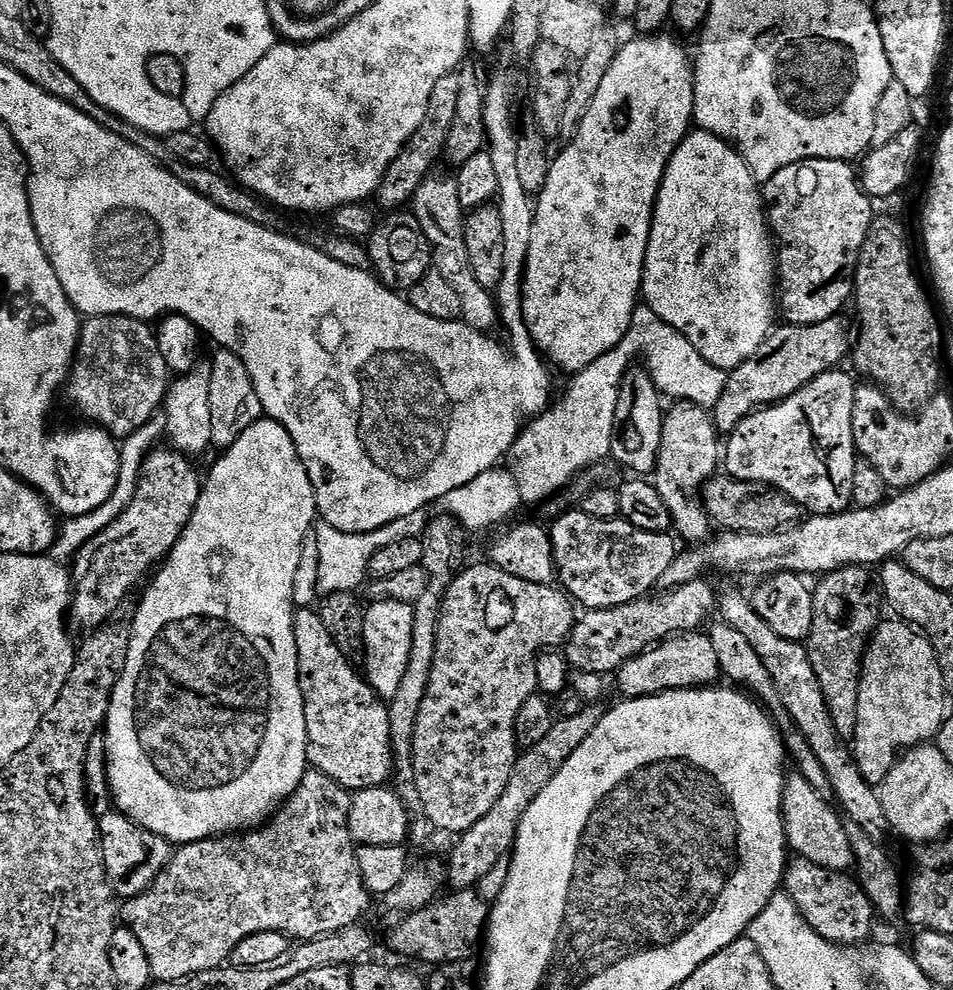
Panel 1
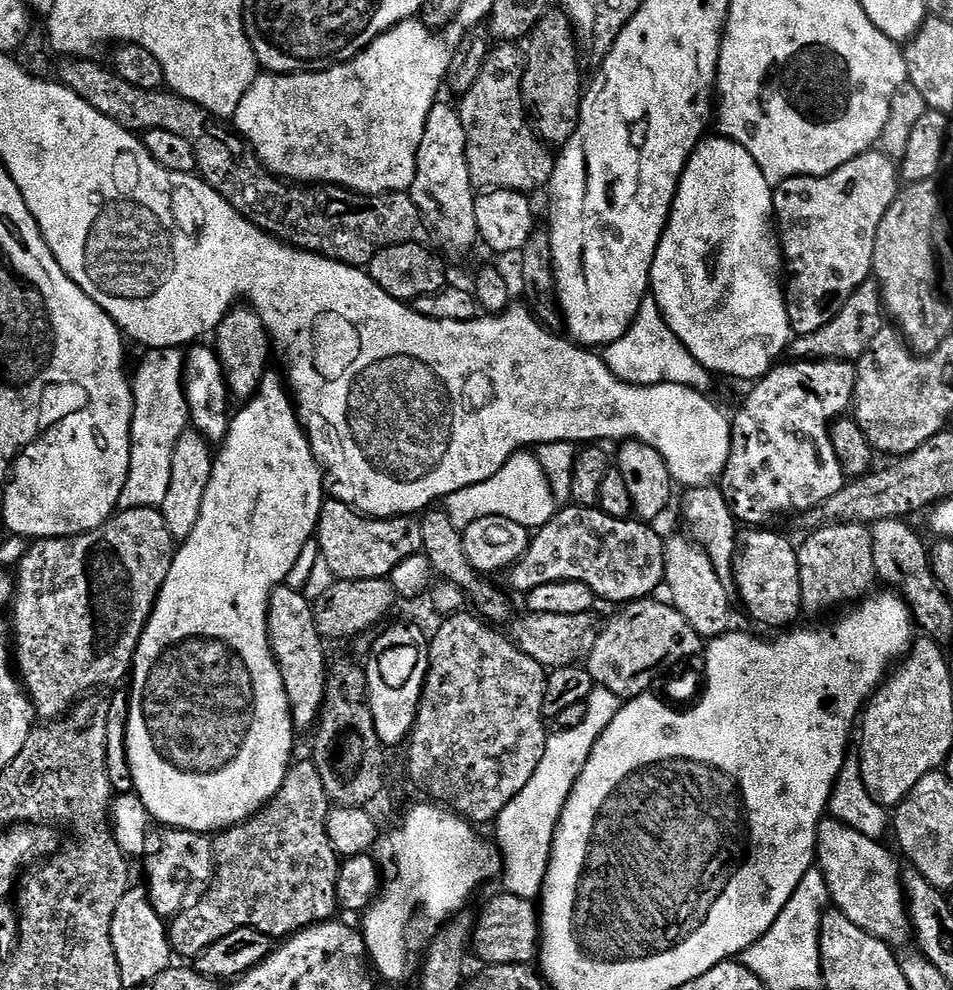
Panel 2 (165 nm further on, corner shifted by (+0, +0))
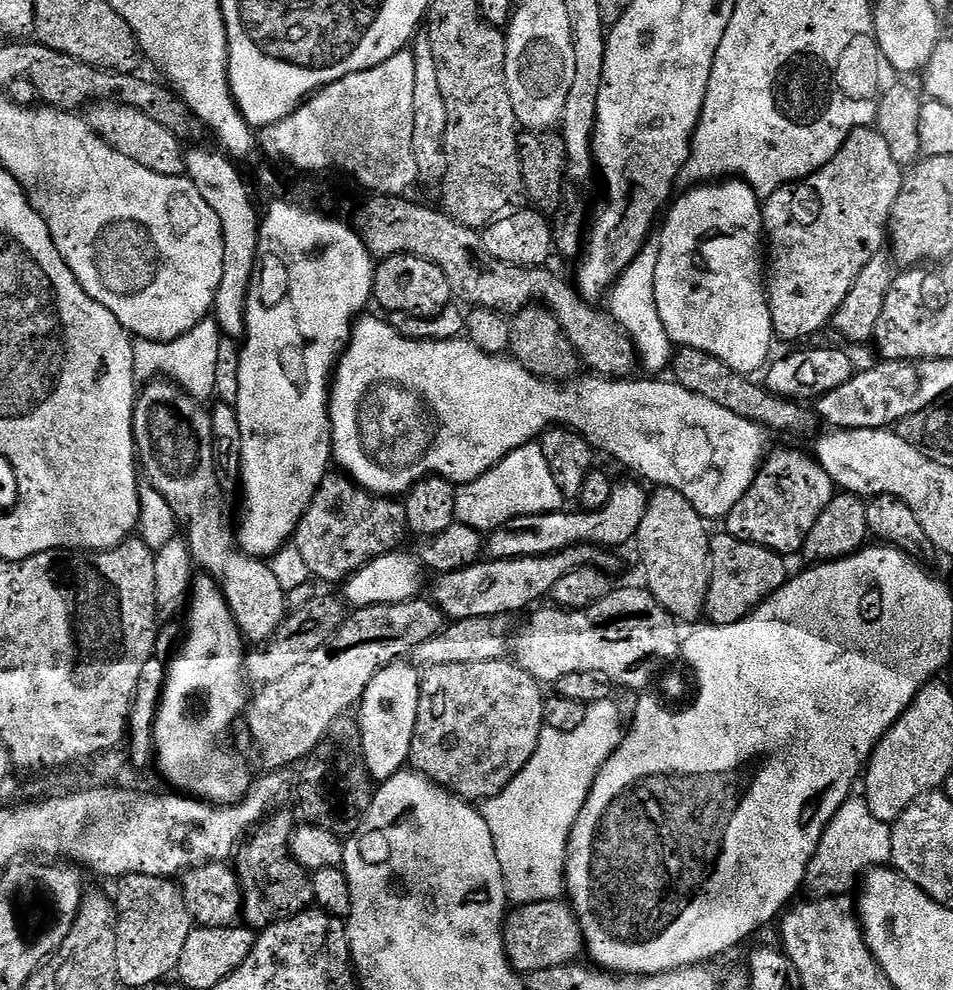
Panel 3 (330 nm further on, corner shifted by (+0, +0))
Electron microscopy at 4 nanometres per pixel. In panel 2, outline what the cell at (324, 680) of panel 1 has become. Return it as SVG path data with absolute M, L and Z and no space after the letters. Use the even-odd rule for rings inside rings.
M287 586L273 590L268 600L268 637L272 643L272 656L282 674L282 686L292 711L293 725L297 729L311 729L319 721L324 706L324 688L328 685L329 669L326 664L324 668L325 645L312 620L312 604L303 591Z

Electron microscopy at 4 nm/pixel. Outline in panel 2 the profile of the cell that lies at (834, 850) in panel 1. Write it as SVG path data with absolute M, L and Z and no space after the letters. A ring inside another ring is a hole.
M825 818L816 827L815 832L816 858L815 863L820 869L823 887L832 895L835 911L846 914L854 926L862 926L879 940L886 940L893 946L899 946L904 939L910 936L910 923L905 903L904 889L901 886L901 867L896 866L892 852L878 840L871 840L866 834L846 826L840 820Z

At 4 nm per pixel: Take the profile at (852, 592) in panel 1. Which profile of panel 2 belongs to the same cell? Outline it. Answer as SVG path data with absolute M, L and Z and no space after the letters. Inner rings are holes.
M829 522L822 528L809 531L805 536L808 537L798 544L796 553L802 586L800 602L805 613L828 612L843 604L852 606L873 591L878 577L869 525Z

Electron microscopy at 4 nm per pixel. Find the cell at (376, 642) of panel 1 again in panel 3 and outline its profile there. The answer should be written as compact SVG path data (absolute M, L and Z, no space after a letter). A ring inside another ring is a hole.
M401 658L386 664L370 682L358 705L358 719L364 742L364 757L373 781L383 782L395 776L409 763L418 722L422 672L415 663Z

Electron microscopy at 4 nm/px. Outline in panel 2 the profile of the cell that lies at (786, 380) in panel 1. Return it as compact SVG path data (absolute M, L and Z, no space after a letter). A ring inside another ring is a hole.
M867 280L852 292L852 294L839 305L833 316L826 324L808 335L795 337L789 345L789 355L797 361L805 360L843 360L855 362L859 360L870 339L878 334L878 330L884 327L884 314L882 297L879 285L874 280Z

